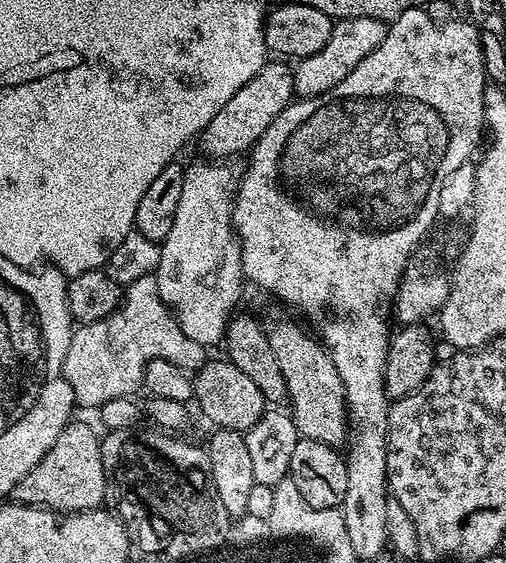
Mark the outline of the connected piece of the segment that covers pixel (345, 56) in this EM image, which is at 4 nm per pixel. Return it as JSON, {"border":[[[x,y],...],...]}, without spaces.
{"border":[[[343,18],[335,21],[332,40],[328,40],[328,44],[324,44],[324,48],[316,52],[316,56],[301,59],[293,67],[295,95],[299,99],[315,98],[336,88],[336,84],[343,82],[360,64],[360,60],[364,60],[364,56],[380,48],[387,29],[387,23],[379,18]]]}

